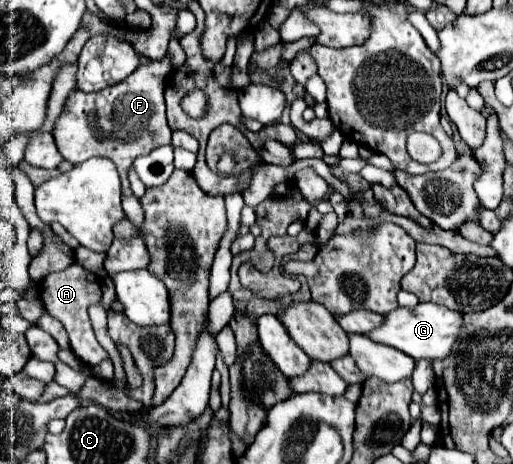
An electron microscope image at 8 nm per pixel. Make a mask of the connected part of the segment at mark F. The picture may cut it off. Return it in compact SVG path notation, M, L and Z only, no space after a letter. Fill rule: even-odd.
M165 53L163 59L153 59L147 65L139 65L127 79L107 87L97 93L73 91L67 97L67 113L63 111L55 121L53 137L57 141L59 153L79 165L89 157L107 157L117 165L121 185L123 185L123 209L127 219L139 229L143 223L143 209L139 199L129 187L129 167L139 155L147 155L161 145L171 145L171 129L165 117L163 91L167 77L171 75L171 55Z

